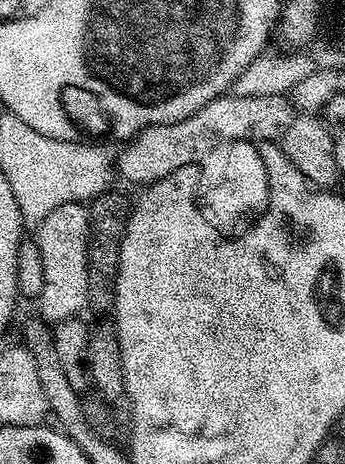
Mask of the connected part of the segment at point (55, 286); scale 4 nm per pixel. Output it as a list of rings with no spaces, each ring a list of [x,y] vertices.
[[[81,202],[61,204],[61,208],[53,208],[45,220],[35,228],[35,241],[41,249],[41,260],[44,261],[45,285],[39,293],[38,313],[49,324],[63,319],[76,317],[84,309],[88,296],[87,268],[87,233],[89,232],[89,216],[87,206]]]

